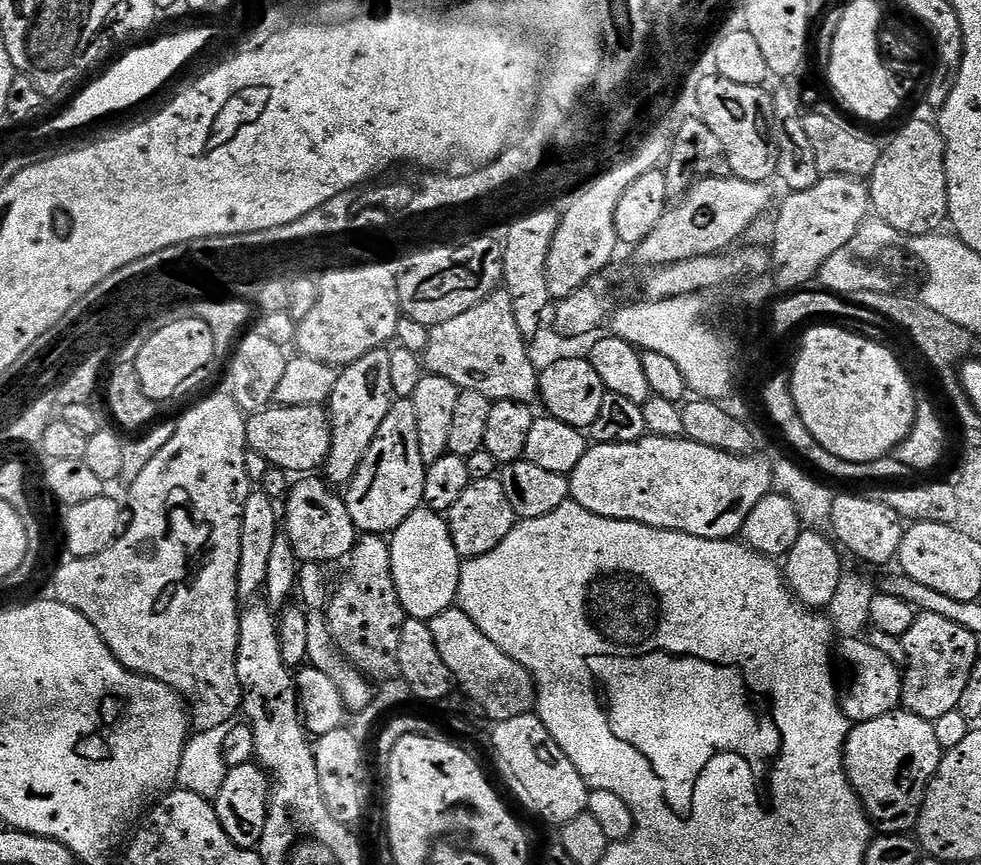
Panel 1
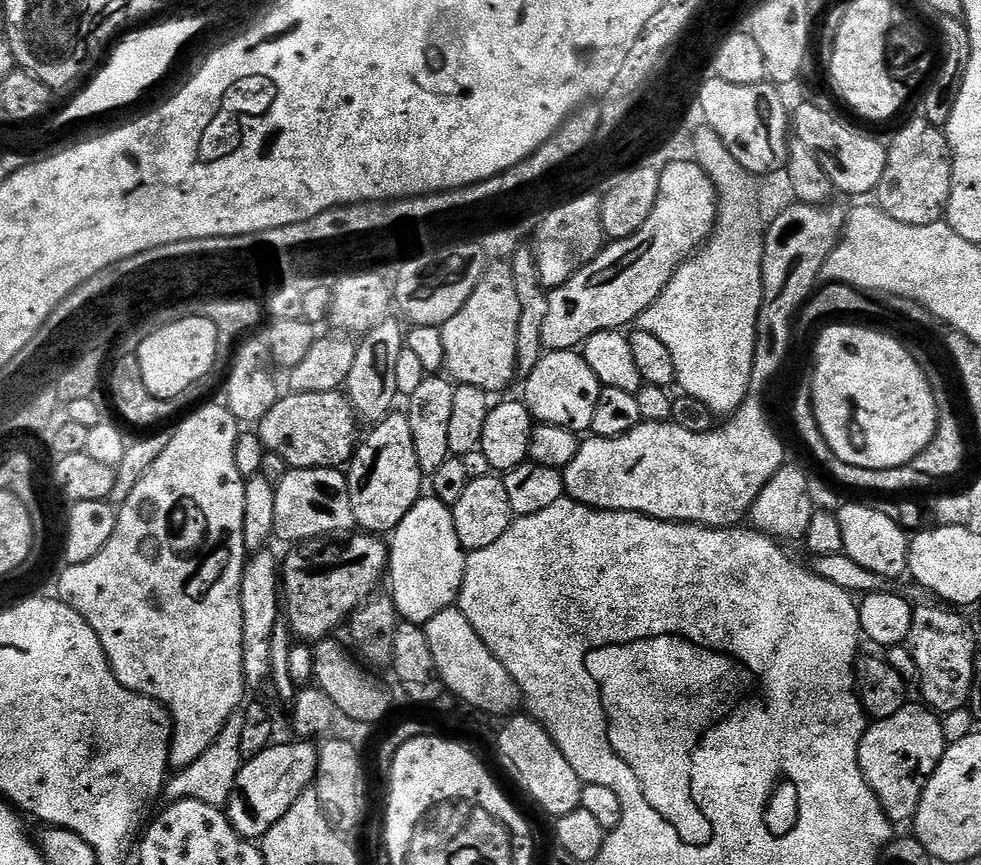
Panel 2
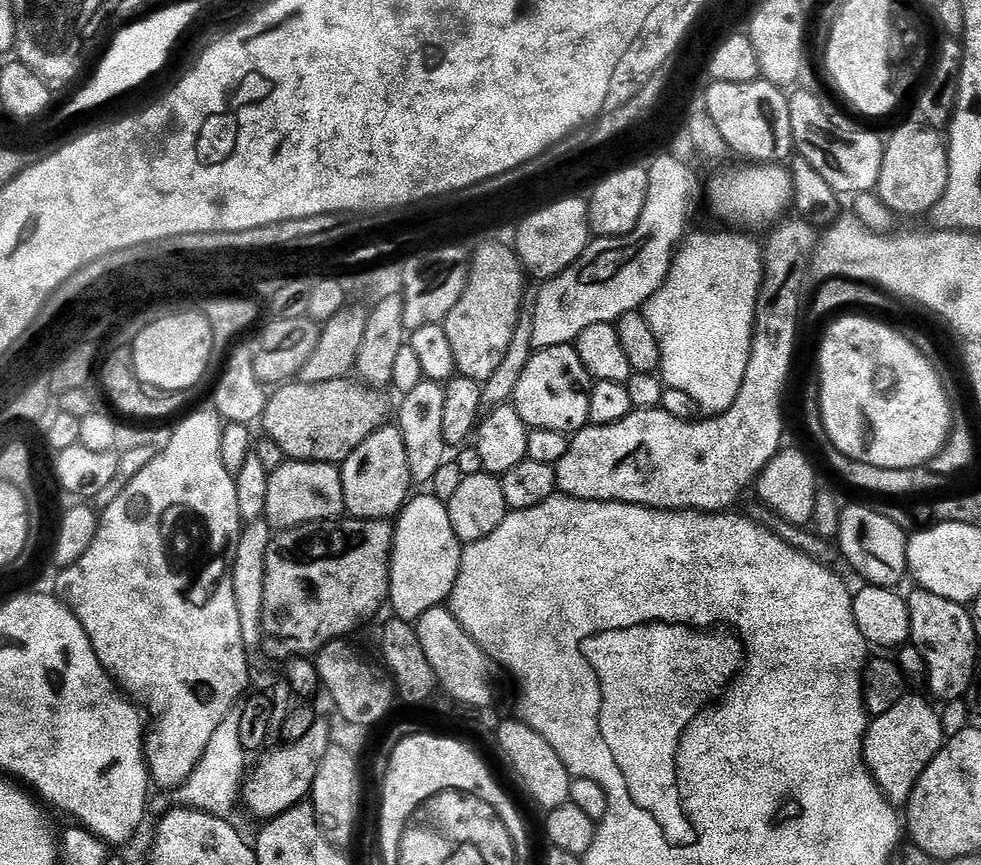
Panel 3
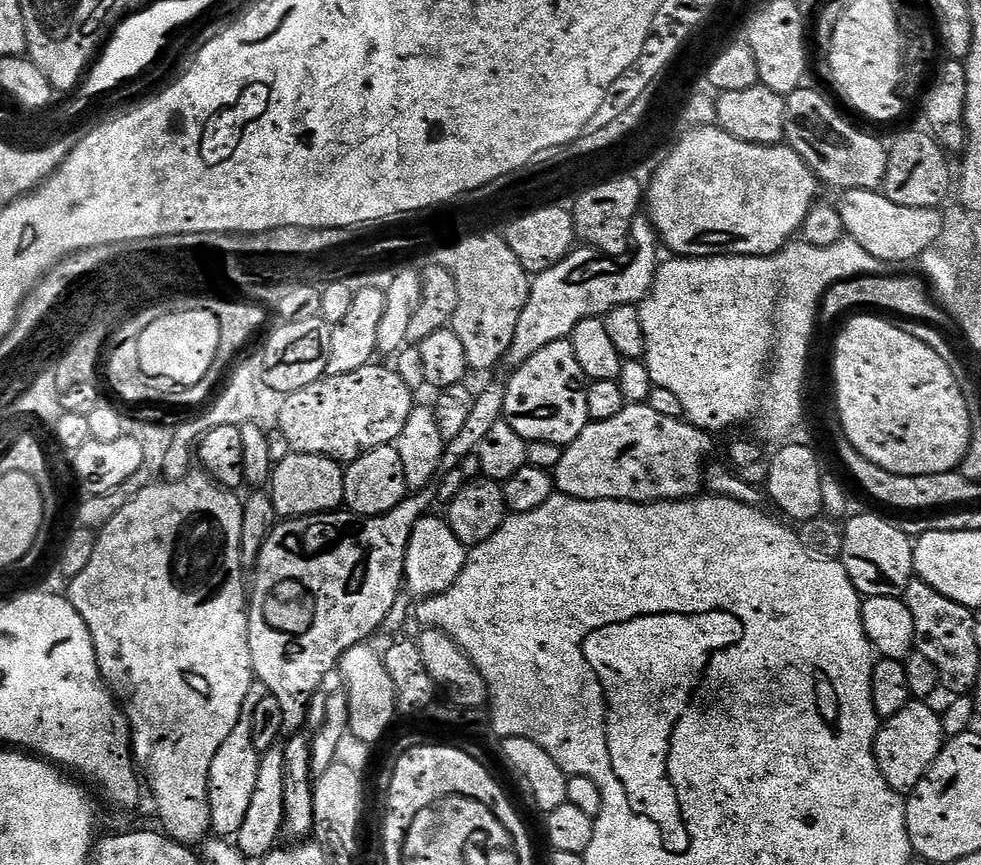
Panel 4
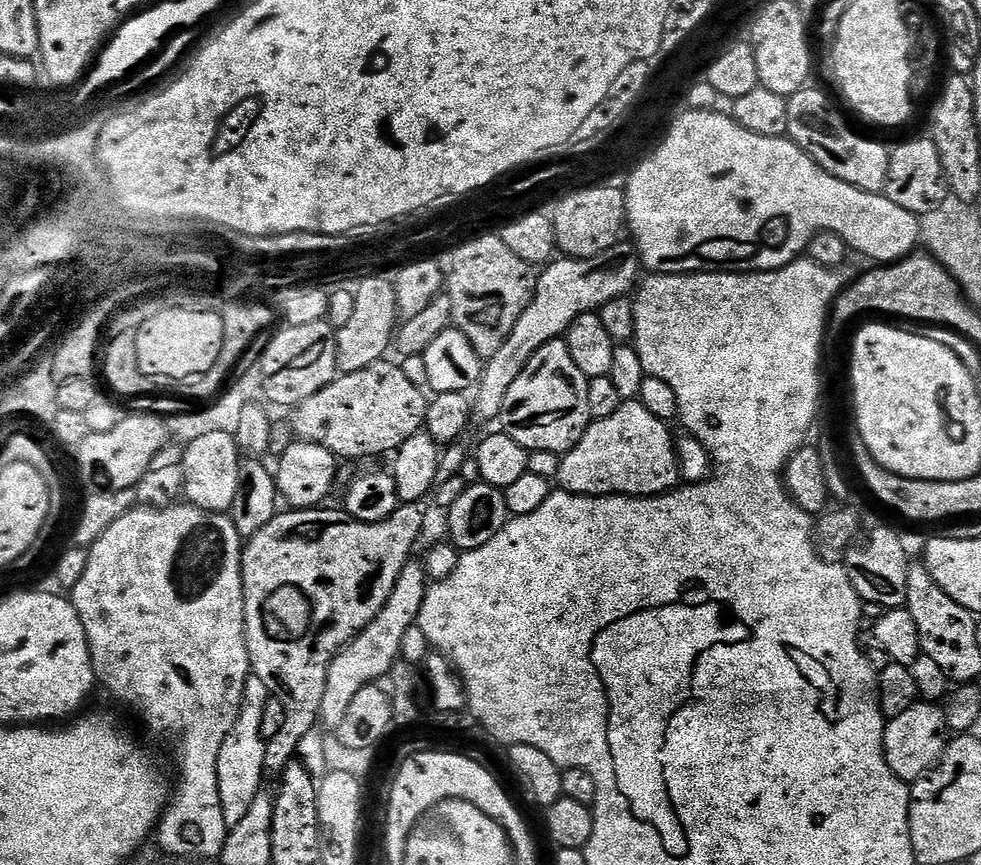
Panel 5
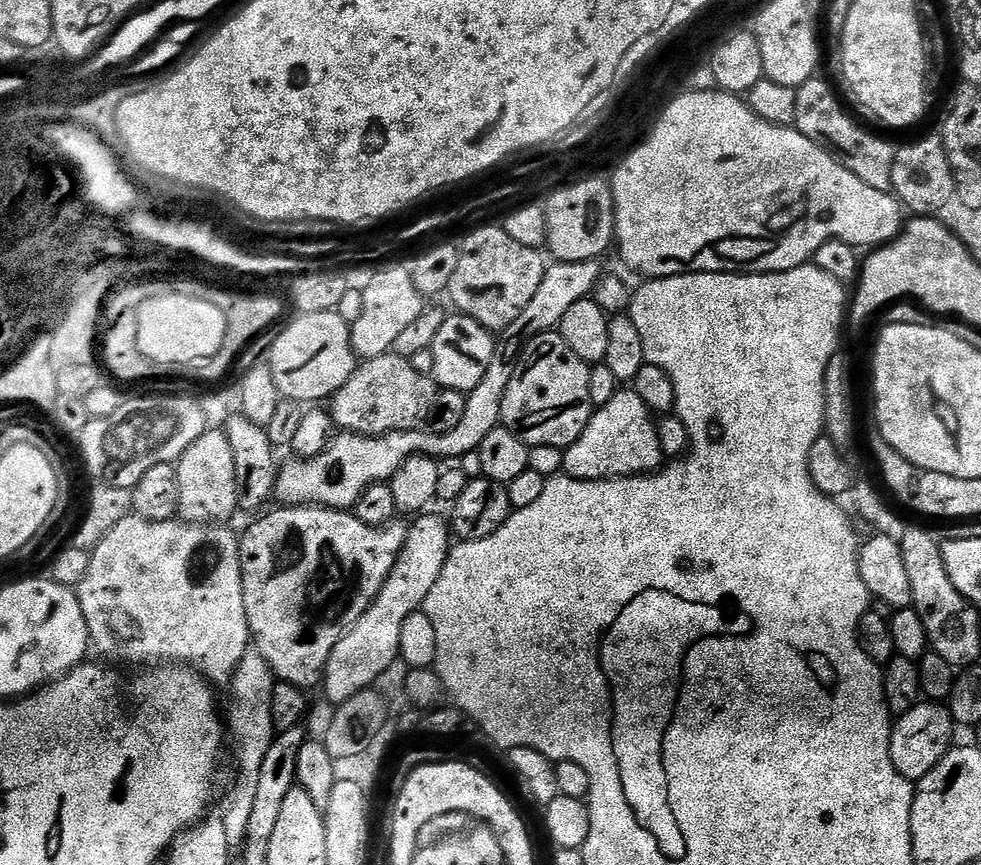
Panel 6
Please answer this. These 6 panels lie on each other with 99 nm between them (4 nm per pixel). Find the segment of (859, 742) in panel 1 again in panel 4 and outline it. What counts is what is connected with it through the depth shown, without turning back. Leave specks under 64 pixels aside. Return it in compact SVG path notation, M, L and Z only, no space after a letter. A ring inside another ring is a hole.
M928 702L907 704L898 710L898 714L887 717L876 731L872 752L876 755L878 770L882 770L882 778L886 778L895 792L907 794L914 791L945 746L941 713L937 709L935 712L930 705Z

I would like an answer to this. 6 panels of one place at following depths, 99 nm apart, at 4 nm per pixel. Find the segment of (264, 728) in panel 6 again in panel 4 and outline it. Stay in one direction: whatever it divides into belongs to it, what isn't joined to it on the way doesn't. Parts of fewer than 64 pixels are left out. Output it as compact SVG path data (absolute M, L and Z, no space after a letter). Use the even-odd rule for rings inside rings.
M253 683L250 694L242 706L242 714L238 718L238 726L230 730L230 738L222 742L222 750L214 754L214 766L210 766L208 778L208 805L212 815L211 831L220 838L235 837L242 826L242 818L246 818L246 810L250 807L250 798L254 794L254 785L258 778L258 762L260 753L254 750L250 742L250 713L254 706L266 695L263 684Z

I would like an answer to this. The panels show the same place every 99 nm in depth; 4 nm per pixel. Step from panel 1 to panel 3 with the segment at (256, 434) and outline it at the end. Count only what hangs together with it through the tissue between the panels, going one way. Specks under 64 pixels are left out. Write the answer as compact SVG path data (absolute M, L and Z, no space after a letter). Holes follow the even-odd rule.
M352 378L334 382L318 382L317 384L299 382L281 384L268 397L262 425L264 424L265 430L268 431L265 432L267 439L278 442L278 446L282 446L282 454L288 460L340 466L368 438L387 425L390 406L387 398L380 392L383 391Z

